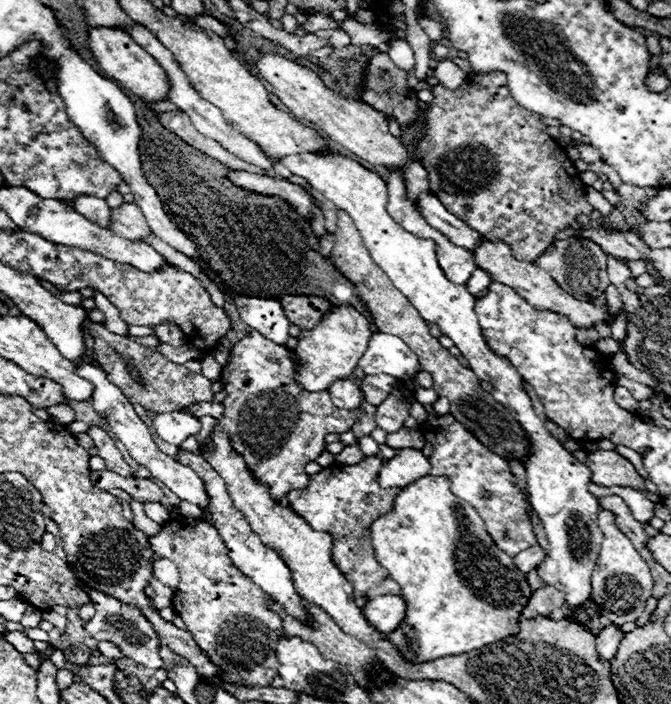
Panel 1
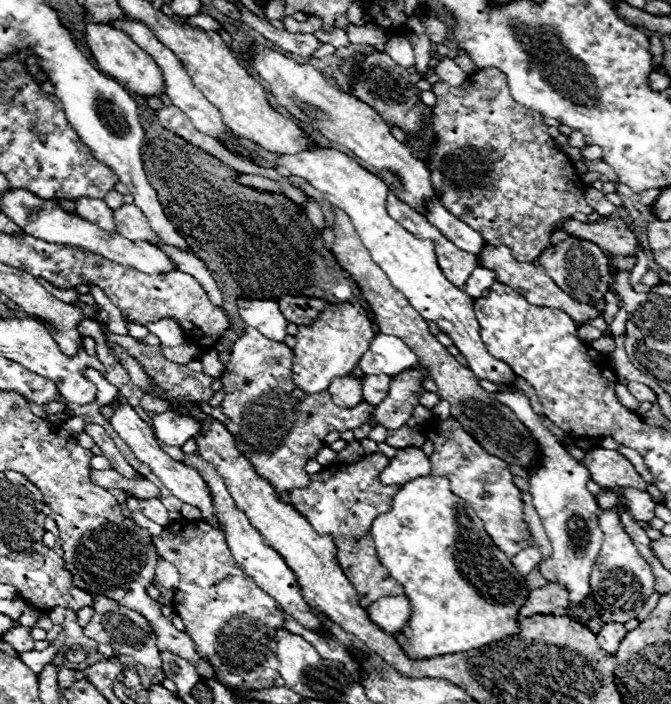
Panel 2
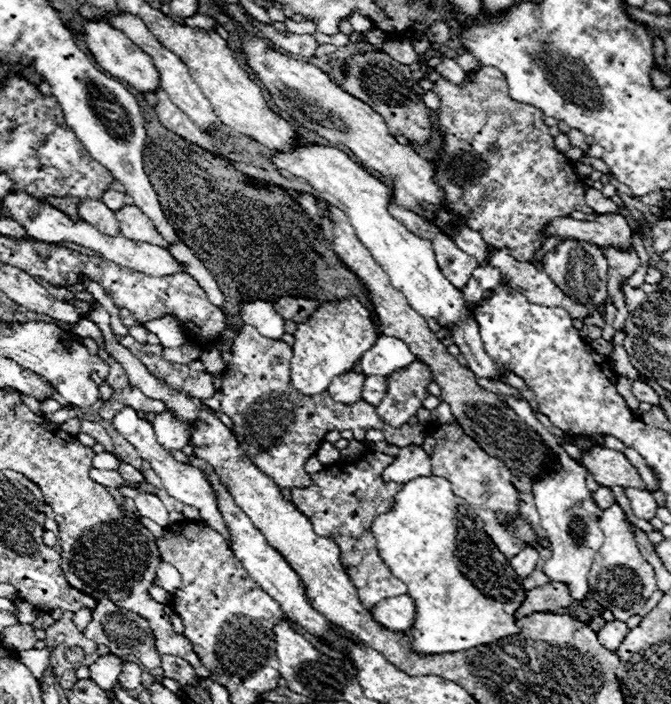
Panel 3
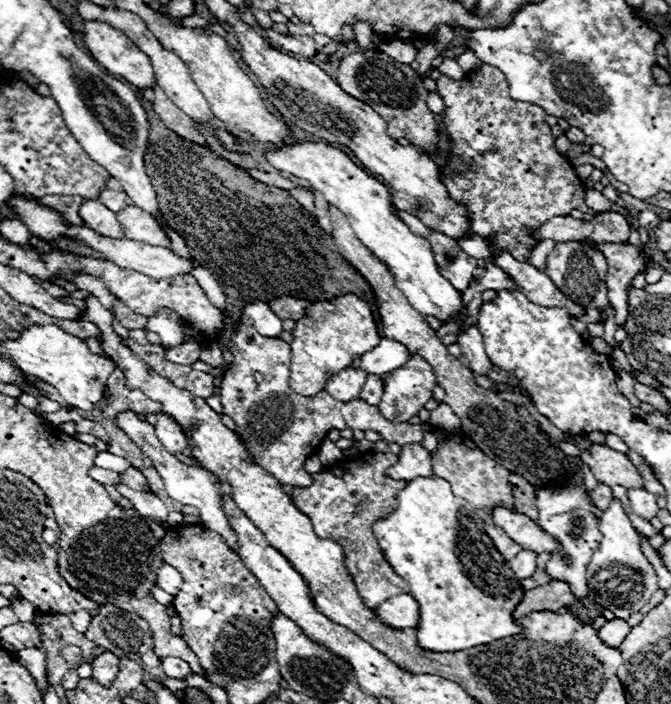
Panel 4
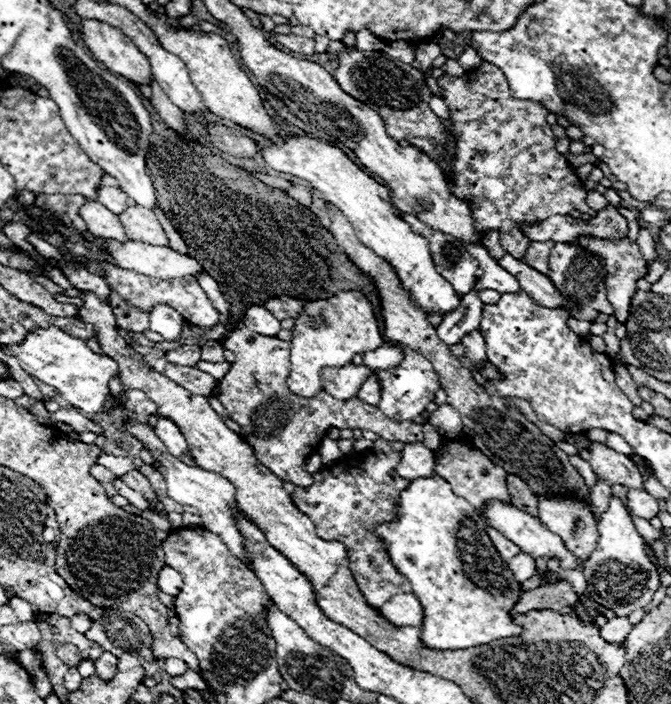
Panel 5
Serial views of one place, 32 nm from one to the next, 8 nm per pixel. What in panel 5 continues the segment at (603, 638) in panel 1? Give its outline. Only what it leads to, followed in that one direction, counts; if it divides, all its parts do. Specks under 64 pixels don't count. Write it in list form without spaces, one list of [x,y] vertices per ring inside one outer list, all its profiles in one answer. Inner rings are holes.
[[[614,616],[600,628],[600,636],[610,644],[622,644],[630,634],[630,630],[632,630],[632,624],[628,622],[628,618]]]

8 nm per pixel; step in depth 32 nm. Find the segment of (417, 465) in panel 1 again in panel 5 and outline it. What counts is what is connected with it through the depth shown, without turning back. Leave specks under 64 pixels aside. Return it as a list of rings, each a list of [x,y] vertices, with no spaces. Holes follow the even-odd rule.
[[[406,444],[400,452],[400,464],[394,468],[394,476],[400,478],[428,478],[434,472],[434,452],[428,450],[424,444]]]

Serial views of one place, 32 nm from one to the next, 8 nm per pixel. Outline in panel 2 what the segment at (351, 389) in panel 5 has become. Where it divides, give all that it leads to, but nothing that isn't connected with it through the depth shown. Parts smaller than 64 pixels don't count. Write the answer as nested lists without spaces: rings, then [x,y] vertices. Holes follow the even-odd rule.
[[[344,376],[342,380],[334,380],[334,384],[330,384],[328,392],[332,396],[332,402],[342,406],[342,408],[354,408],[356,404],[362,402],[362,386],[360,386],[360,378],[356,376]]]

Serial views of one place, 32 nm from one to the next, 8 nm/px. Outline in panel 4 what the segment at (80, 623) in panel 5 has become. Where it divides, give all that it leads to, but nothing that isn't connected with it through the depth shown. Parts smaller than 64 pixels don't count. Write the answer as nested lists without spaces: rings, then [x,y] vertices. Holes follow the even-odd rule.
[[[78,610],[78,612],[72,614],[70,618],[72,618],[72,624],[74,624],[74,628],[76,628],[78,632],[84,632],[84,630],[88,628],[90,620],[92,620],[92,616],[88,614],[88,610]]]

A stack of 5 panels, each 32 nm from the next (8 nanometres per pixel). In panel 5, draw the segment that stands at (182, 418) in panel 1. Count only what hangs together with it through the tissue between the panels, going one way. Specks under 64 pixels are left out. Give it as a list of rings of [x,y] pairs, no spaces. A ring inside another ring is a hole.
[[[158,416],[154,430],[156,430],[156,436],[162,440],[162,444],[166,446],[166,450],[172,456],[182,456],[186,452],[186,440],[184,440],[180,428],[170,418]]]

